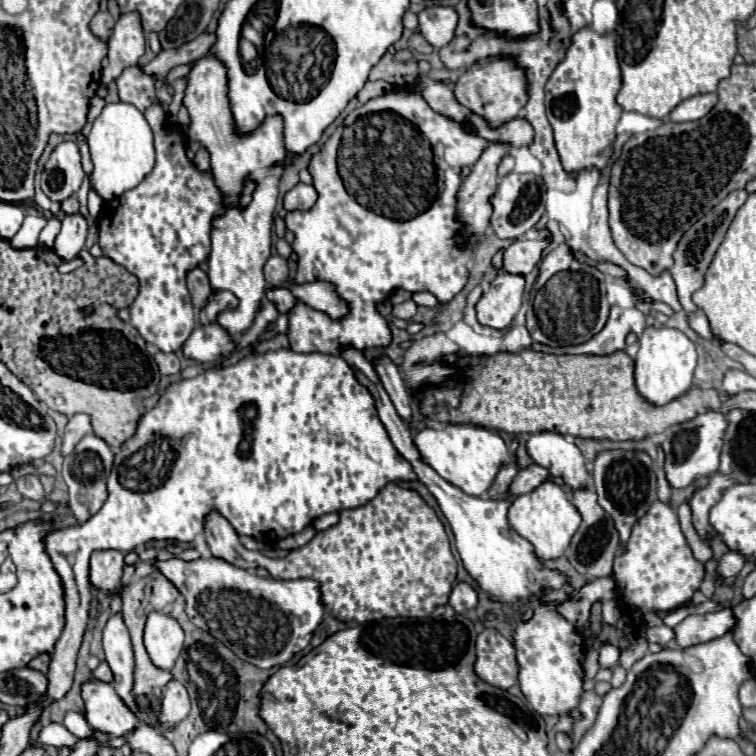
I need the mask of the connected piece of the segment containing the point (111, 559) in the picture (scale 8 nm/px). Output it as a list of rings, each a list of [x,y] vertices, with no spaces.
[[[94,551],[90,557],[90,583],[104,593],[120,585],[124,567],[124,553],[120,551]]]

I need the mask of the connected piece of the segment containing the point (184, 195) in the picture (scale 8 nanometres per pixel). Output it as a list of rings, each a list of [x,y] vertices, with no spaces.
[[[154,101],[154,103],[144,111],[144,117],[146,117],[148,125],[150,125],[152,131],[154,131],[156,165],[154,165],[152,173],[148,173],[138,187],[134,187],[134,189],[122,193],[120,197],[114,197],[112,201],[106,201],[106,203],[102,205],[102,211],[100,211],[98,219],[96,219],[96,225],[98,225],[98,245],[102,247],[102,255],[104,255],[104,257],[110,257],[110,259],[116,261],[118,265],[124,265],[124,267],[126,267],[132,275],[136,275],[138,281],[140,281],[140,293],[138,293],[138,297],[134,299],[134,303],[130,305],[130,323],[138,329],[138,333],[142,335],[142,339],[148,341],[150,345],[154,345],[158,351],[162,351],[162,353],[176,353],[176,351],[180,351],[180,347],[184,345],[184,341],[190,337],[192,327],[194,327],[194,307],[192,307],[192,301],[190,301],[190,293],[188,293],[188,289],[186,289],[186,275],[188,275],[188,271],[192,271],[194,267],[198,267],[200,261],[206,261],[206,259],[208,259],[208,255],[210,255],[210,233],[212,233],[212,229],[214,229],[212,223],[214,223],[216,217],[222,217],[222,215],[224,215],[224,211],[226,211],[226,201],[224,201],[224,199],[226,199],[226,197],[224,197],[224,193],[220,191],[220,187],[214,183],[214,175],[212,175],[210,171],[200,171],[200,169],[194,165],[194,161],[188,159],[188,155],[186,155],[186,137],[184,137],[184,131],[182,131],[178,125],[168,125],[168,121],[166,121],[166,119],[168,119],[168,113],[164,111],[162,101]]]

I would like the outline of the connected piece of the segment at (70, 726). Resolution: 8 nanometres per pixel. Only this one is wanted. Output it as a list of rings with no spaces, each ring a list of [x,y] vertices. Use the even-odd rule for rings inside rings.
[[[66,715],[64,725],[76,739],[86,739],[86,735],[94,735],[94,729],[90,729],[84,715]]]

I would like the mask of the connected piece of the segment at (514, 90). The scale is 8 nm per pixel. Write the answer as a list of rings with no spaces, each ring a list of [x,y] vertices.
[[[484,59],[472,65],[454,85],[454,95],[472,113],[482,115],[490,127],[502,127],[502,123],[516,119],[528,101],[524,73],[510,59]]]

